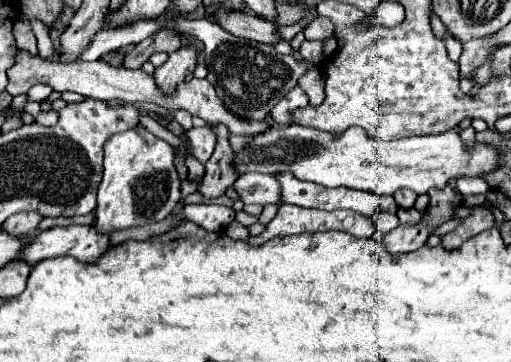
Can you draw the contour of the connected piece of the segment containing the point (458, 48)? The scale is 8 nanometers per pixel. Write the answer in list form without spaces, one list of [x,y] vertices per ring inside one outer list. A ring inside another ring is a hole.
[[[446,36],[446,50],[448,50],[448,56],[452,58],[452,62],[456,62],[456,64],[458,64],[460,54],[462,54],[462,44],[460,44],[456,38]]]

